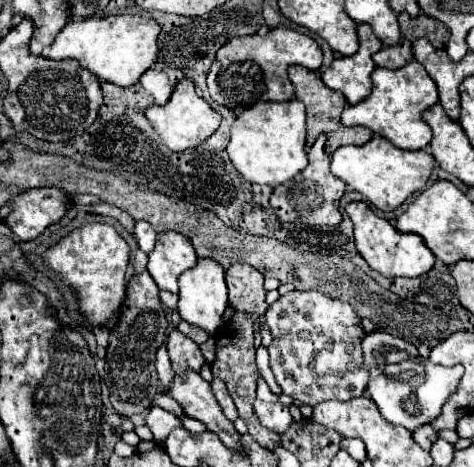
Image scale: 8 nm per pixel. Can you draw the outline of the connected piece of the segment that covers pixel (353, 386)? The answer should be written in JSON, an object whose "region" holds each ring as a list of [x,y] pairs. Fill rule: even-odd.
{"region":[[[291,291],[267,309],[265,321],[273,335],[273,343],[269,345],[271,371],[285,395],[305,405],[329,399],[349,401],[363,395],[369,381],[361,349],[365,331],[349,303],[331,299],[319,291]]]}

